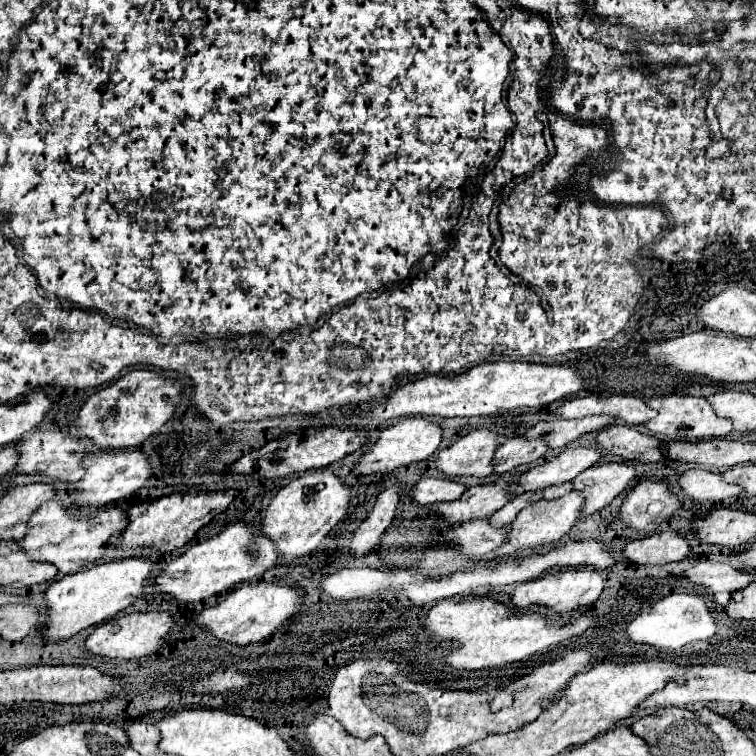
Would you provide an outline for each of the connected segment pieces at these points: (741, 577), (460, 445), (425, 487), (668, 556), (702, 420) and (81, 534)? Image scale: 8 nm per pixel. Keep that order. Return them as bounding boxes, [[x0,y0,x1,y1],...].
[[676,561,754,607],[434,429,496,479],[412,479,464,505],[622,531,690,565],[644,395,732,441],[18,499,128,575]]

